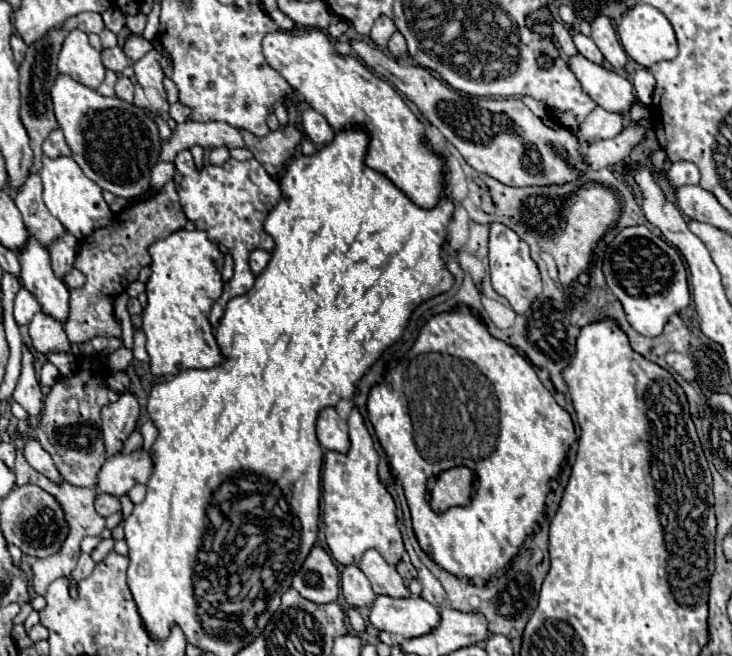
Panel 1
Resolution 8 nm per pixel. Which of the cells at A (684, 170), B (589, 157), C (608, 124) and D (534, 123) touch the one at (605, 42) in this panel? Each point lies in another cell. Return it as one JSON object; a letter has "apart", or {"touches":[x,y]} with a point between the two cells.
{"A":"apart","B":"apart","C":"apart","D":"apart"}

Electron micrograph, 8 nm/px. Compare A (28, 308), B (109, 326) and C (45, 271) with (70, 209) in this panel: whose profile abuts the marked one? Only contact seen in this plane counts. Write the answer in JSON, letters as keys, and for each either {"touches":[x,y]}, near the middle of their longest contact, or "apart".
{"A":"apart","B":{"touches":[98,228]},"C":"apart"}

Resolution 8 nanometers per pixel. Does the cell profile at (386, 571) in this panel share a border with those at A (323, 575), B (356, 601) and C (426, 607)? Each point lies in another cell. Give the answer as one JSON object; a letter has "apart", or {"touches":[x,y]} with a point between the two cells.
{"A":"apart","B":{"touches":[367,579]},"C":{"touches":[392,596]}}

